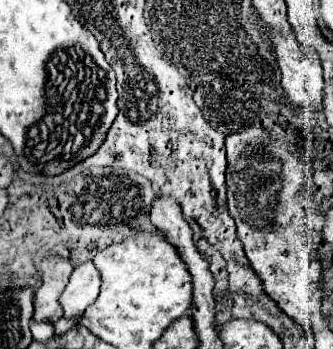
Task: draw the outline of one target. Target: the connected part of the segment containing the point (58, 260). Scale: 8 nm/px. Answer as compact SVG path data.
M54 255L54 257L42 259L40 263L42 285L34 297L34 319L36 321L44 321L44 319L56 321L58 317L64 315L58 303L58 297L62 295L72 269L74 269L72 263L64 257Z

